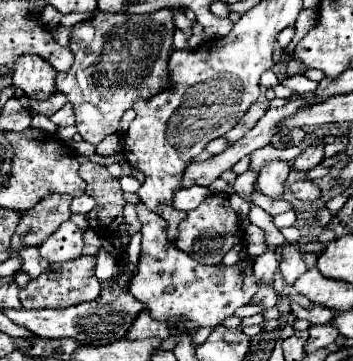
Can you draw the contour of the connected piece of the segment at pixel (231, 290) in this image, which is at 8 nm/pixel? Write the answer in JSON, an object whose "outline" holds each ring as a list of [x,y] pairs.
{"outline":[[[135,202],[135,210],[141,222],[143,242],[139,266],[131,278],[129,292],[147,308],[153,320],[167,322],[183,318],[179,322],[179,330],[189,332],[199,328],[215,328],[225,318],[233,316],[239,306],[245,306],[255,296],[257,284],[253,280],[251,260],[239,260],[231,268],[197,264],[189,254],[167,240],[167,220],[159,218],[143,202]]]}

